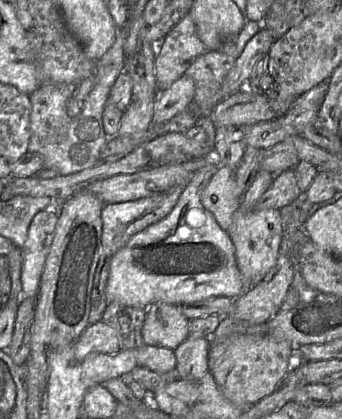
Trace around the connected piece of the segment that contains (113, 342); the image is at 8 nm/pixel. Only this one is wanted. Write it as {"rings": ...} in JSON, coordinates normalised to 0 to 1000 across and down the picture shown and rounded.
{"rings":[[[301,764],[249,783],[216,819],[219,864],[240,864],[269,842],[339,845],[351,840],[354,821],[345,792]]]}

